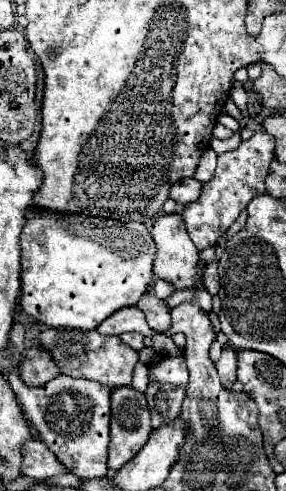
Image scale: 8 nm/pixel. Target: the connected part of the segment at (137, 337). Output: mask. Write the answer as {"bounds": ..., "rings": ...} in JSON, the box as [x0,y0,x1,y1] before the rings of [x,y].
{"bounds":[121,333,145,351],"rings":[[[123,333],[123,335],[121,335],[121,341],[127,343],[129,347],[133,347],[135,351],[141,351],[141,349],[145,347],[141,333]]]}

